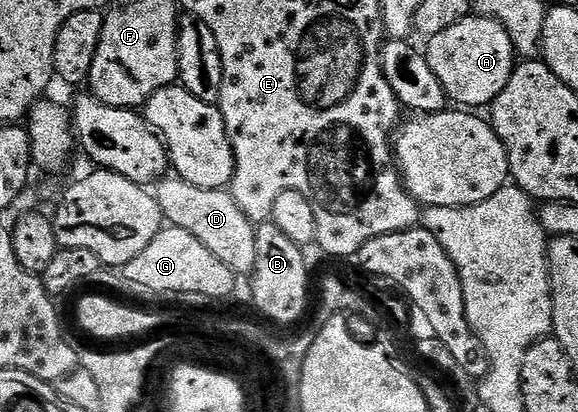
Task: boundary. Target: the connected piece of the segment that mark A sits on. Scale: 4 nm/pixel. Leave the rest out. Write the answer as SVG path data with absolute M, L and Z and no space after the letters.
M470 16L459 20L459 24L451 24L447 32L439 32L428 39L423 53L431 64L431 72L439 76L439 84L443 84L446 99L461 108L488 107L507 88L507 80L511 80L515 65L515 51L511 44L511 36L503 24L494 18Z

